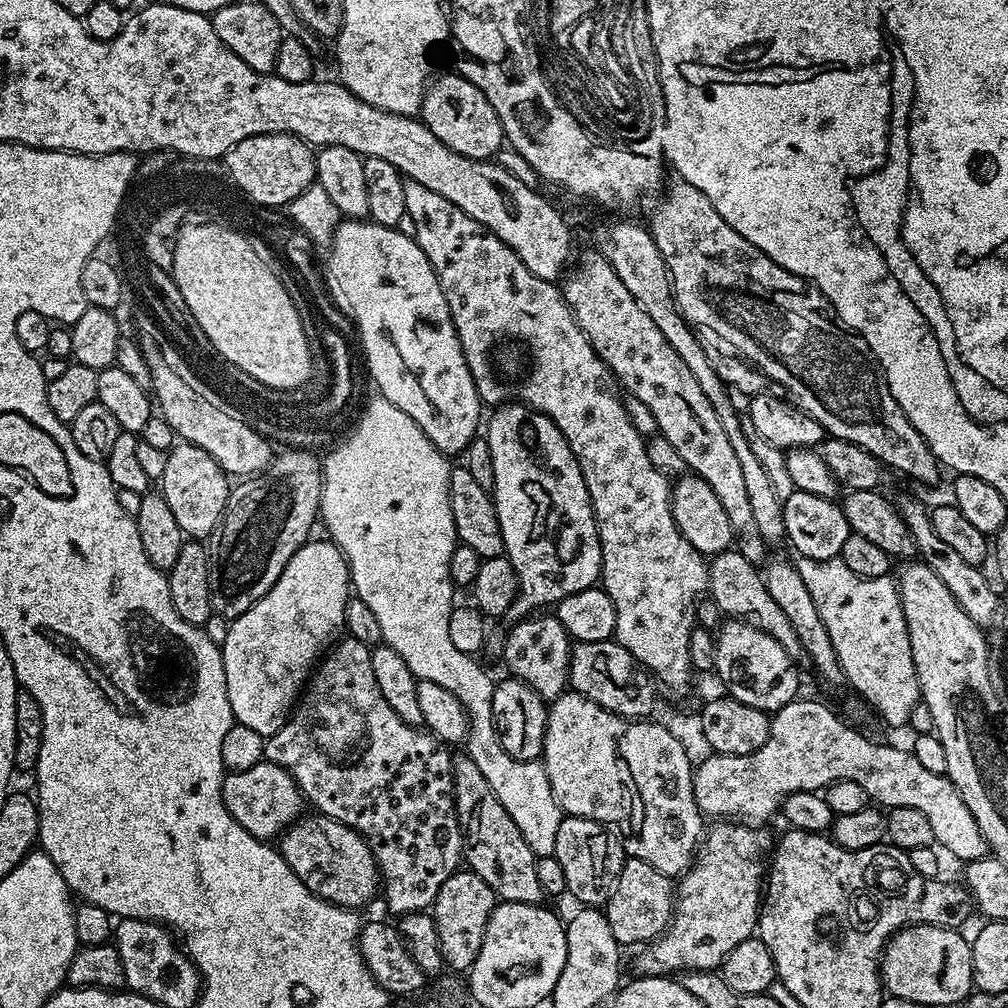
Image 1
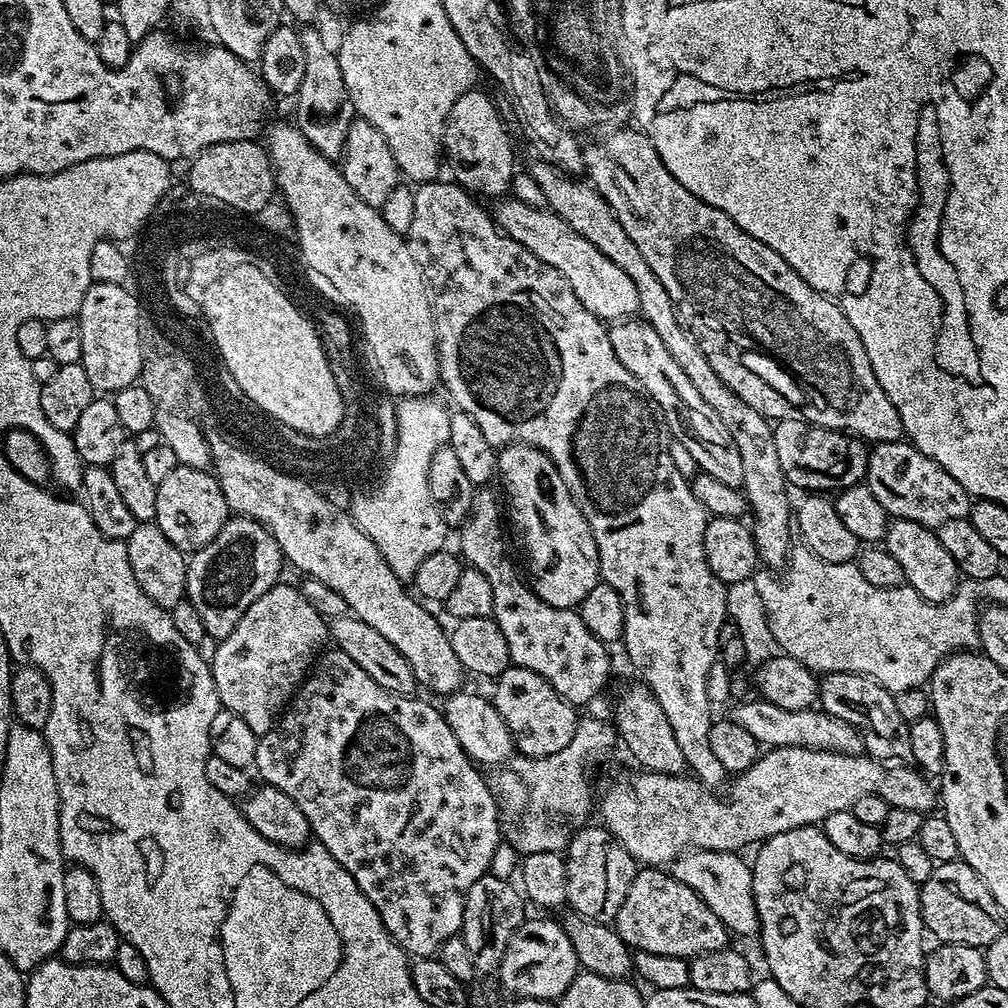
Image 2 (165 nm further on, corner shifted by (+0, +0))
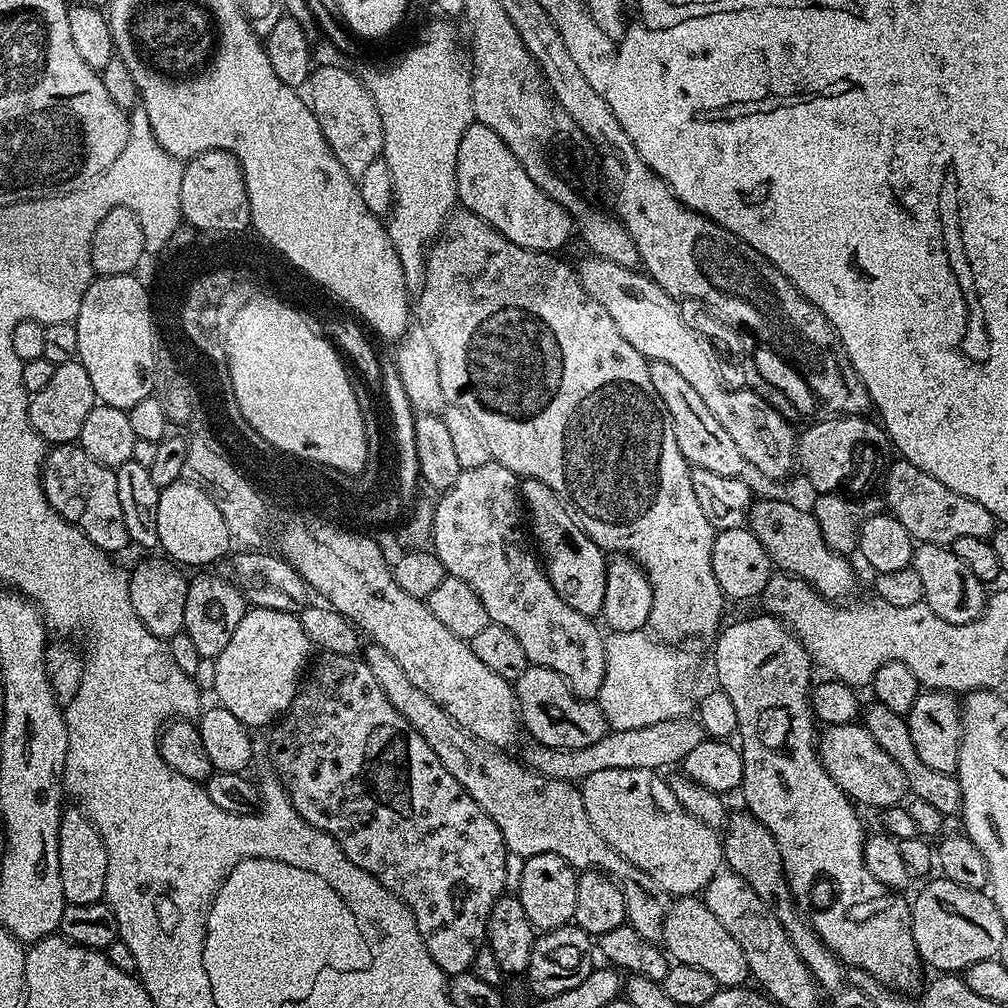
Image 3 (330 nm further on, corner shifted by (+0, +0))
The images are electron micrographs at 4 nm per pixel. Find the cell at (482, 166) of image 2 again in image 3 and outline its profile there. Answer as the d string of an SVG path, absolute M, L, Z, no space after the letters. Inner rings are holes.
M474 122L462 134L456 163L456 194L467 211L478 214L478 218L523 248L556 254L574 236L574 221L567 210L534 186L530 174L522 170L518 158L510 154L506 142L490 126Z

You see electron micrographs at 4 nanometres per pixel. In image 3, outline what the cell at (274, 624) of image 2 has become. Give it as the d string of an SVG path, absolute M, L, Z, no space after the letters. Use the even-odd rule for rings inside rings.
M249 607L242 622L238 622L238 630L234 630L230 642L226 642L226 650L215 657L212 688L220 699L217 700L219 707L230 710L238 722L247 724L252 730L279 721L296 696L309 667L311 652L314 646L306 630L302 630L299 615Z

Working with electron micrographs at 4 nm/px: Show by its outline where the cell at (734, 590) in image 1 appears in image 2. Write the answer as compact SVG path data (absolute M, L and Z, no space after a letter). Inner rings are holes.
M825 672L818 680L818 704L826 714L840 718L842 722L848 722L854 730L858 730L864 743L864 752L872 759L885 762L911 761L909 724L906 718L902 718L902 714L898 714L895 695L885 690L874 678L853 672Z

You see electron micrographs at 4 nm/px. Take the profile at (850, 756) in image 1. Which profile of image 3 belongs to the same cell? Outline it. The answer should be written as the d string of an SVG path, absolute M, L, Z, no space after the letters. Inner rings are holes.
M598 770L598 774L587 776L579 789L586 814L590 814L590 822L594 822L598 834L602 834L602 838L606 838L606 842L610 842L610 846L614 846L614 850L626 857L639 872L645 872L669 897L703 893L708 883L721 871L724 846L717 829L698 822L698 818L688 813L682 802L674 798L667 779L659 771Z

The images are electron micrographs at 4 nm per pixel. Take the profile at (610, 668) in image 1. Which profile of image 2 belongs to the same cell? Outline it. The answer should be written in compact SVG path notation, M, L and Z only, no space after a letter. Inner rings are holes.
M635 683L626 685L614 696L614 723L619 743L628 747L629 754L640 763L637 765L641 769L663 776L681 775L686 765L682 749L678 742L674 742L674 730L670 730L670 722L666 719L666 714L662 714L662 706L658 706L658 698L654 698L647 684Z

